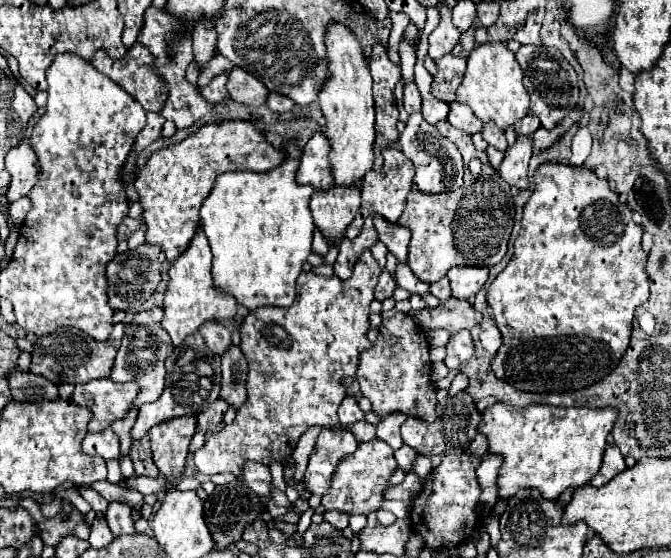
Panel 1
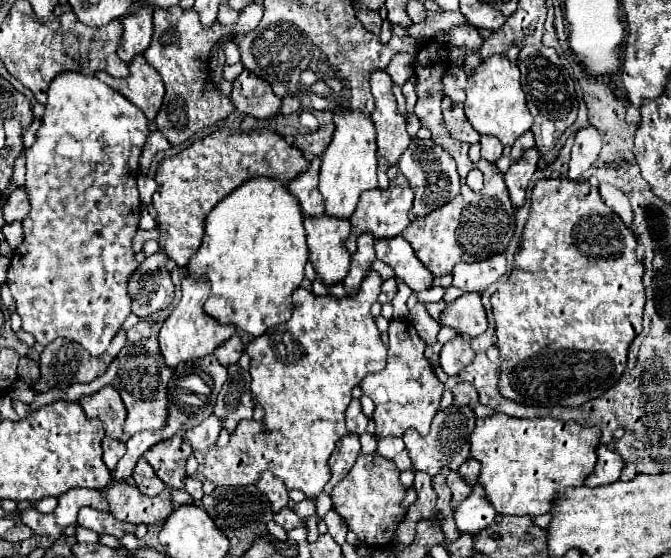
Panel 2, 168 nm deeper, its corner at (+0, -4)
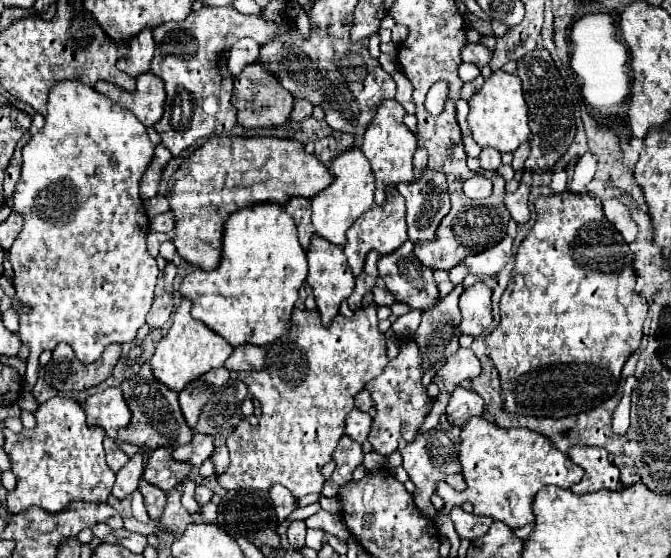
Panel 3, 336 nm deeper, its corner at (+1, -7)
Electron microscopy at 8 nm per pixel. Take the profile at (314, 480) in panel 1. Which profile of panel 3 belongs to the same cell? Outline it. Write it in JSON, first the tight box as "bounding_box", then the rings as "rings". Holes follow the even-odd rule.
{"bounding_box":[322,435,364,497],"rings":[[[346,435],[340,439],[336,451],[332,453],[332,459],[336,461],[336,471],[332,473],[332,477],[324,483],[324,489],[322,489],[322,495],[324,497],[336,497],[338,495],[338,489],[352,481],[352,473],[354,469],[362,463],[364,459],[364,453],[362,453],[362,447],[356,443],[356,441],[350,441]]]}

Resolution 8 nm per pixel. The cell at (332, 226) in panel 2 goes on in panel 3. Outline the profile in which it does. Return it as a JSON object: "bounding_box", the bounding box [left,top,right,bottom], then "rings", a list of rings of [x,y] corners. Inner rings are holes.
{"bounding_box":[306,237,354,325],"rings":[[[312,237],[310,249],[308,249],[308,277],[306,281],[310,283],[316,303],[318,303],[318,311],[322,315],[322,325],[330,325],[332,319],[338,315],[338,307],[342,301],[346,301],[352,295],[354,289],[354,275],[350,273],[350,267],[346,265],[346,255],[342,251],[342,247],[338,245],[330,245],[326,241],[322,241],[322,237]]]}

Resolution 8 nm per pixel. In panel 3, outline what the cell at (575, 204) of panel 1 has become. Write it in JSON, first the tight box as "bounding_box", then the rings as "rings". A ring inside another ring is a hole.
{"bounding_box":[486,193,646,419],"rings":[[[556,193],[556,195],[548,195],[548,197],[538,197],[538,201],[534,203],[536,207],[536,225],[532,227],[532,231],[528,233],[528,237],[522,241],[522,245],[518,247],[516,253],[516,265],[514,265],[514,273],[512,279],[502,295],[500,301],[500,323],[498,327],[486,335],[486,345],[490,347],[490,359],[494,361],[494,367],[500,373],[500,383],[502,383],[502,397],[504,397],[504,409],[508,413],[518,413],[518,415],[534,415],[534,417],[554,417],[554,419],[562,419],[568,415],[578,415],[584,411],[590,411],[594,407],[598,407],[600,403],[604,403],[606,399],[610,399],[618,385],[620,385],[620,371],[626,363],[626,359],[632,355],[632,351],[638,349],[640,339],[642,339],[642,323],[646,319],[646,299],[640,297],[634,291],[636,285],[636,273],[632,267],[632,253],[628,243],[622,239],[622,235],[612,227],[610,221],[606,221],[604,213],[602,213],[602,205],[590,197],[588,193]]]}

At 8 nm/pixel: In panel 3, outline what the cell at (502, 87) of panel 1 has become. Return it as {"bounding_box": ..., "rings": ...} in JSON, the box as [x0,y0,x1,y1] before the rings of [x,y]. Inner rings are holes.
{"bounding_box":[468,71,530,153],"rings":[[[504,71],[492,73],[492,77],[484,81],[484,87],[470,99],[468,105],[470,105],[468,125],[474,141],[480,147],[494,147],[500,153],[514,153],[518,145],[530,139],[528,105],[524,101],[518,75],[508,75]]]}

